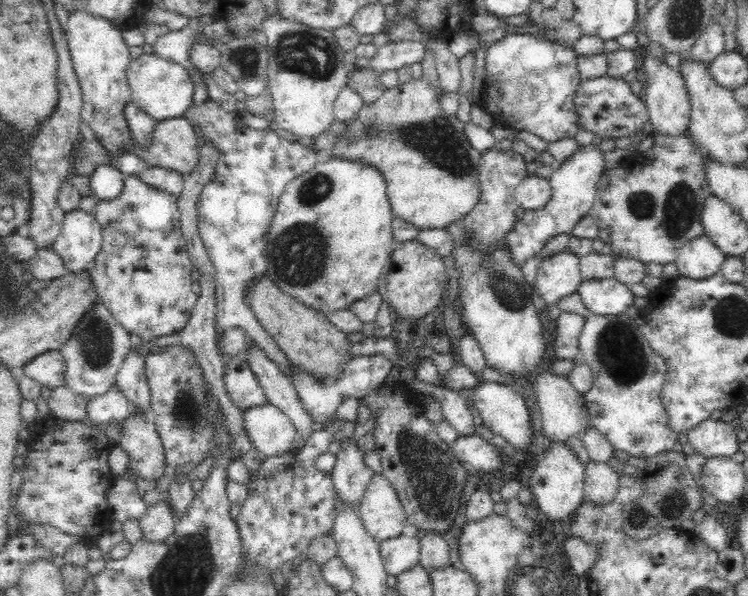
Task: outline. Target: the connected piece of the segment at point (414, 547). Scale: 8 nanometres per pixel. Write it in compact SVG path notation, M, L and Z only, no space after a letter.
M406 525L400 535L380 541L379 551L387 574L399 575L419 562L420 532Z

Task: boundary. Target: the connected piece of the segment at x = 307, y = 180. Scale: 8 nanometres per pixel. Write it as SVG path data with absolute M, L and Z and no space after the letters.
M336 155L321 158L308 172L293 178L280 195L267 234L269 240L265 250L265 276L284 293L322 315L347 309L367 294L377 291L385 276L396 245L392 217L386 179L378 167Z

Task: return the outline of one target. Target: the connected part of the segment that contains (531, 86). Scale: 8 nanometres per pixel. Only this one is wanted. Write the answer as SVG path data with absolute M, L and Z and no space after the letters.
M507 33L498 42L492 42L492 46L486 51L483 93L476 104L492 117L496 125L509 127L515 131L526 130L549 143L560 139L575 138L578 113L574 108L574 94L578 90L580 78L576 56L575 51L563 48L563 44L556 44L549 38Z

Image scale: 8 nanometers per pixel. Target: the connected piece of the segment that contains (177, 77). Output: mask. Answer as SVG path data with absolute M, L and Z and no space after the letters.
M142 53L138 58L131 59L127 70L127 83L132 93L131 100L156 121L182 117L193 103L195 82L191 80L189 73L183 66L168 62L154 53Z

